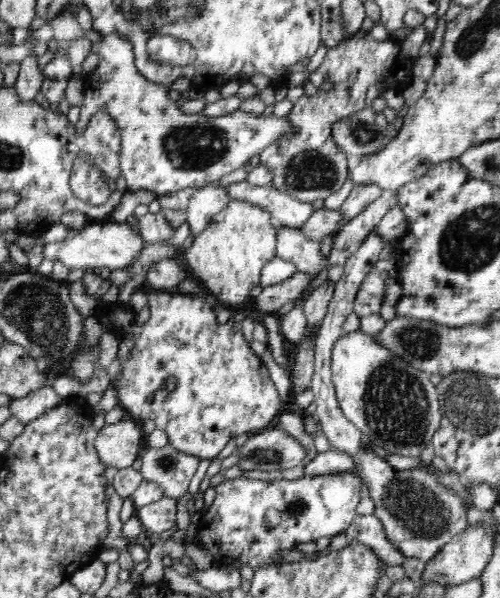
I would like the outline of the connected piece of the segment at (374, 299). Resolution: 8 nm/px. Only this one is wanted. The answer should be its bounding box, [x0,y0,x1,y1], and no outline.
[353,269,385,318]

